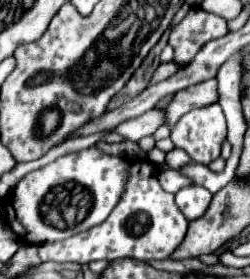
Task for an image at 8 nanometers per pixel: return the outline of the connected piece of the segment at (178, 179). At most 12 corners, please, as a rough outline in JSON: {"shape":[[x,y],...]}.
{"shape":[[177,170],[159,172],[159,184],[175,194],[191,180]]}

